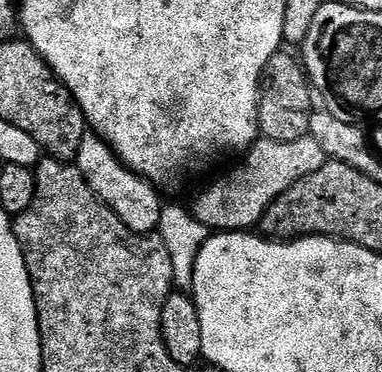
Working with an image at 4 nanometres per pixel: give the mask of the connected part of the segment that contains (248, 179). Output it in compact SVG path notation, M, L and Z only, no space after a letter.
M259 137L258 141L245 151L239 166L227 172L226 178L218 178L192 204L196 220L211 232L246 232L261 223L264 212L292 184L304 176L312 176L316 168L328 161L324 148L312 137L291 142L277 142L271 138Z

